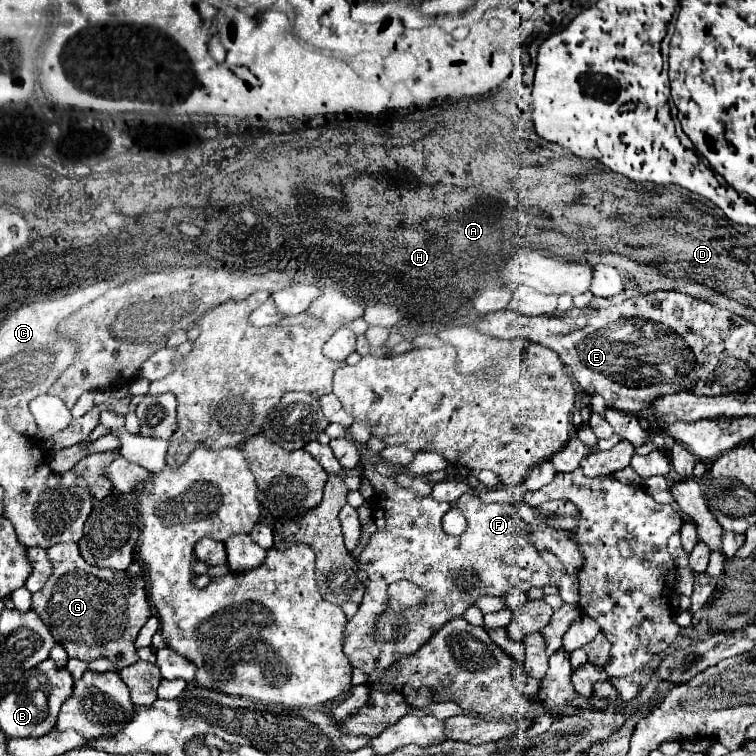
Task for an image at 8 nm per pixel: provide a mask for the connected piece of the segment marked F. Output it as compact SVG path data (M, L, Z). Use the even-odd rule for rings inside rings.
M372 463L364 465L364 475L376 491L374 523L378 525L378 531L370 537L368 547L358 557L362 571L368 573L368 591L356 615L346 625L344 653L350 657L352 667L362 669L368 675L392 667L402 655L416 653L446 621L462 617L462 613L474 605L476 597L504 597L514 585L520 585L522 589L556 585L564 603L578 605L578 577L550 569L540 559L536 547L520 533L524 523L512 503L482 503L472 491L464 493L454 503L440 503L400 487L392 477L380 475ZM448 509L458 509L466 519L468 527L458 537L448 535L442 529L442 517ZM506 549L515 550L514 554L519 558L516 565L510 565L510 557L504 554ZM396 581L416 583L426 591L426 603L420 609L422 617L408 623L408 633L402 641L380 643L376 623L388 599L388 585Z

